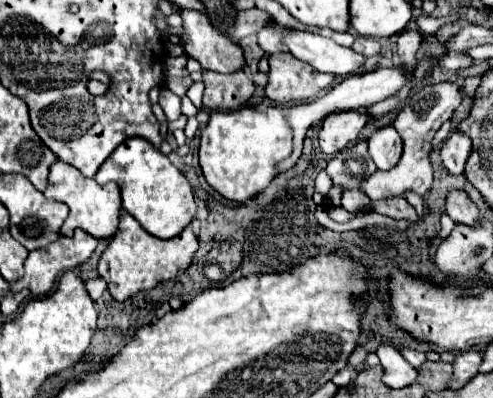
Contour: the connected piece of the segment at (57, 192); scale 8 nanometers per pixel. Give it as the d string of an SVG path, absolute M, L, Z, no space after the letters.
M54 161L50 165L50 175L48 175L48 185L44 195L48 199L56 199L68 205L70 215L66 217L62 225L62 235L70 237L74 229L84 229L96 239L110 239L118 231L119 218L122 213L122 199L120 189L116 183L104 183L98 185L94 179L84 177L76 167L64 163L64 161Z

